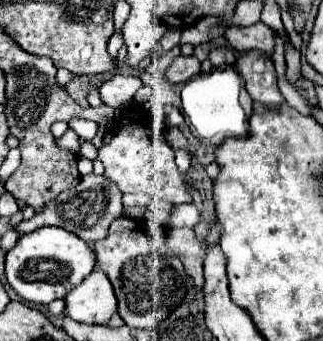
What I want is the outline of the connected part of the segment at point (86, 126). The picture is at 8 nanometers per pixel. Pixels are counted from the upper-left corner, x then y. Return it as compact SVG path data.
M71 119L68 125L79 137L86 141L91 141L96 135L99 125L93 121L85 119Z

